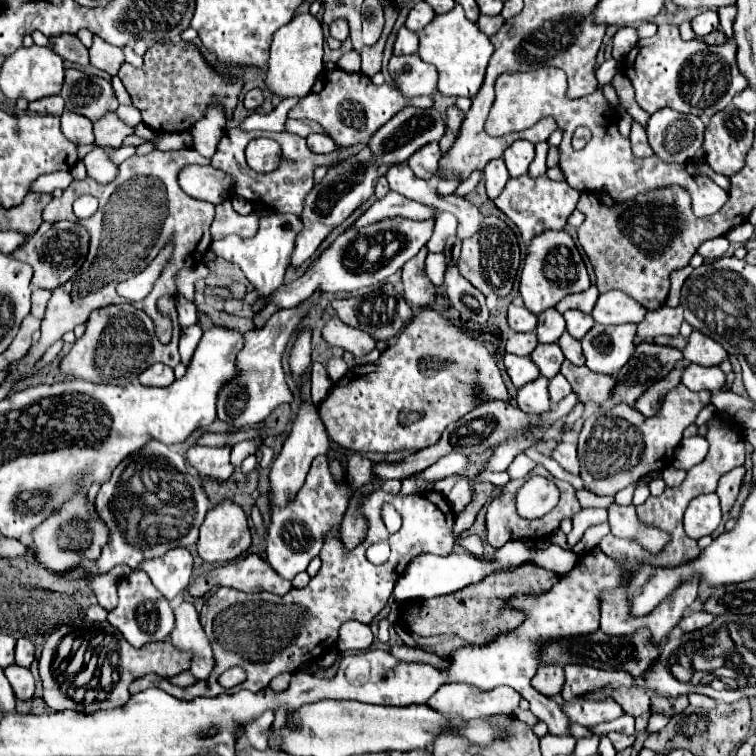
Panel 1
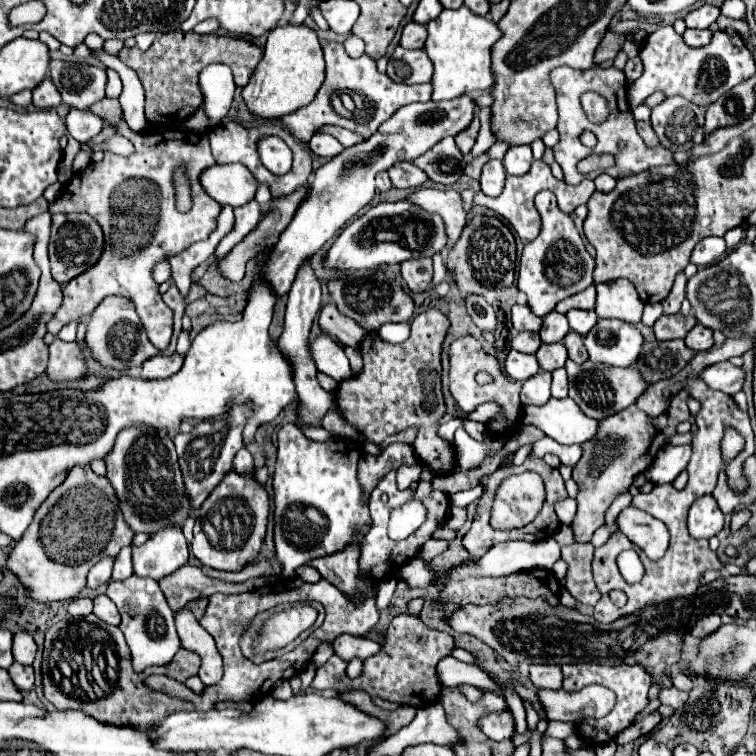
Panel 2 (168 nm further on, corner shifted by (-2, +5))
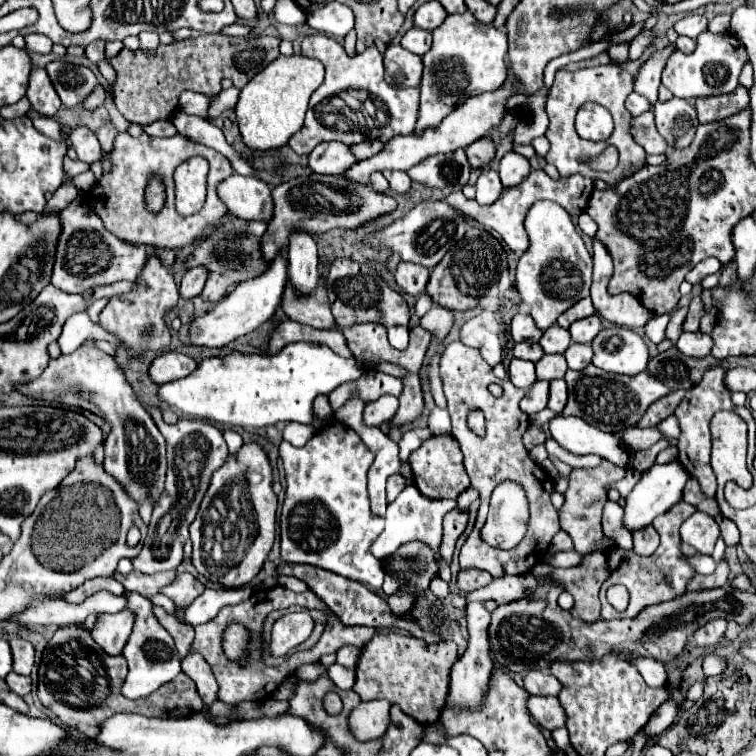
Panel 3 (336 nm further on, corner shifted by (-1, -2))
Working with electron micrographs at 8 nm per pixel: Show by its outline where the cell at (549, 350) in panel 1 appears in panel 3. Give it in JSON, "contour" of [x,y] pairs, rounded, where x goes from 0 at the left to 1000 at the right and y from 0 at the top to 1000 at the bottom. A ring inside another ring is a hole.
{"contour":[[[726,467],[718,470],[710,480],[710,501],[721,501],[721,504],[731,504],[731,501],[742,501],[750,491],[750,480],[747,472],[742,467]]]}

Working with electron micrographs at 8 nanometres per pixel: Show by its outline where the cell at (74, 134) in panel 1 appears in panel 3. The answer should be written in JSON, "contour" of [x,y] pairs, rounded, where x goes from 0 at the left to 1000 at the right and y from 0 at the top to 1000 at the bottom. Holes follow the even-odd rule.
{"contour":[[[102,165],[94,179],[94,194],[102,200],[102,208],[112,216],[123,216],[134,208],[134,192],[131,192],[131,184],[126,179],[126,173],[120,173],[118,168],[112,165]]]}

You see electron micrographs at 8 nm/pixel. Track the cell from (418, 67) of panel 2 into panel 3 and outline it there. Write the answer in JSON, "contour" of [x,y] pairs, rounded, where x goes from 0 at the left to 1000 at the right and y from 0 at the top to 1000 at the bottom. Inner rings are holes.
{"contour":[[[515,60],[509,67],[509,107],[520,115],[552,115],[557,110],[560,83],[557,75],[530,65],[528,60]]]}

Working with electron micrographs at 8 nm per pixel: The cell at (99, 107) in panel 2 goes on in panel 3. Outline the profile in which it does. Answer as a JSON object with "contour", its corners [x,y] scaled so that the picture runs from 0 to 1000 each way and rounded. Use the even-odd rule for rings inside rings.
{"contour":[[[128,112],[128,118],[110,134],[110,142],[118,144],[118,147],[123,147],[123,144],[134,142],[136,136],[139,136],[139,118],[134,112]]]}

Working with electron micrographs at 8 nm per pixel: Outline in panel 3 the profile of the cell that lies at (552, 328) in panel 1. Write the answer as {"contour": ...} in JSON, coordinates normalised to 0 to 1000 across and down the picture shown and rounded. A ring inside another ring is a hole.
{"contour":[[[734,427],[718,440],[713,456],[718,459],[721,467],[747,467],[747,462],[755,456],[755,443],[750,435]]]}

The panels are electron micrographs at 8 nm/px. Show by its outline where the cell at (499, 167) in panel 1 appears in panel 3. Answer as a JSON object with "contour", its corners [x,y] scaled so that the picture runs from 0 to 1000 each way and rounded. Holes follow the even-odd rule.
{"contour":[[[642,221],[631,237],[631,269],[636,271],[649,271],[657,266],[657,261],[663,258],[663,237],[657,231],[657,226],[652,221]]]}

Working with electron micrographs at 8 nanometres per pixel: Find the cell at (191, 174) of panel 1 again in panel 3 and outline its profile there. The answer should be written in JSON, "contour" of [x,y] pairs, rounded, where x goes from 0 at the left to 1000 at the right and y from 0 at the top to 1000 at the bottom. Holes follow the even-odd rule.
{"contour":[[[308,229],[287,245],[290,263],[300,271],[303,282],[316,290],[356,292],[361,284],[361,263],[353,242],[340,234],[321,234]]]}

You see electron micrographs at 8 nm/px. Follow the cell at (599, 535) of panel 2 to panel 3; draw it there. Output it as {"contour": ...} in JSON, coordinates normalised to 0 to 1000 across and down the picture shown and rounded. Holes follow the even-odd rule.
{"contour":[[[803,663],[800,676],[798,676],[798,710],[803,716],[811,716],[813,721],[824,726],[835,726],[835,702],[824,692],[824,671],[819,665]]]}

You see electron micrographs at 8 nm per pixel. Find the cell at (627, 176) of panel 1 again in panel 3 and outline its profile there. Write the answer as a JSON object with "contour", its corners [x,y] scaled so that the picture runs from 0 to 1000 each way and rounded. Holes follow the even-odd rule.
{"contour":[[[811,83],[784,89],[784,91],[766,91],[766,94],[739,91],[734,97],[734,107],[726,118],[726,134],[724,134],[724,149],[726,149],[724,184],[729,189],[729,197],[721,208],[721,213],[734,218],[737,226],[742,229],[742,234],[755,234],[755,231],[766,229],[766,231],[779,234],[784,239],[798,237],[803,245],[813,245],[816,239],[821,239],[827,234],[827,221],[851,221],[856,216],[856,202],[835,181],[832,168],[835,168],[837,155],[824,139],[835,120],[837,120],[837,99],[832,99],[819,86],[811,86]],[[776,134],[792,136],[792,139],[798,139],[800,144],[808,147],[808,152],[813,157],[813,171],[811,171],[811,176],[803,187],[774,187],[763,179],[763,173],[761,173],[761,149]],[[803,192],[813,192],[819,197],[819,218],[808,229],[795,229],[795,226],[782,224],[776,210],[784,210],[784,208],[795,205]]]}

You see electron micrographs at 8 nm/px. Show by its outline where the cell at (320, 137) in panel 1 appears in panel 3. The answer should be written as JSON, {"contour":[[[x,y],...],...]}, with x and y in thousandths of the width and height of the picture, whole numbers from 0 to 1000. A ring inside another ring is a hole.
{"contour":[[[446,187],[425,189],[409,202],[409,221],[425,231],[451,231],[470,213],[462,194]]]}

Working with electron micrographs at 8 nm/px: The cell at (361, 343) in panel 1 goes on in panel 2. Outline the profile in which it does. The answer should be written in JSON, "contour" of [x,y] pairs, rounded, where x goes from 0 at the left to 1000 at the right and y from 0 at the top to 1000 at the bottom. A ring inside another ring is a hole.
{"contour":[[[439,399],[423,407],[421,429],[434,444],[439,444],[442,450],[447,447],[447,452],[452,458],[471,460],[479,452],[479,444],[484,444],[484,437],[476,434],[474,429],[468,429],[468,423],[463,423],[460,418],[450,415],[444,402],[439,402]]]}

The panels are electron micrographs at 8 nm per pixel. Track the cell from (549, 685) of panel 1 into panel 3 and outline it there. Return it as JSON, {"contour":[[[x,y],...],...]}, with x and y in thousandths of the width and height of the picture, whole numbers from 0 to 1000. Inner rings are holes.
{"contour":[[[700,888],[694,893],[694,911],[700,919],[737,919],[742,914],[742,903],[729,890]]]}

